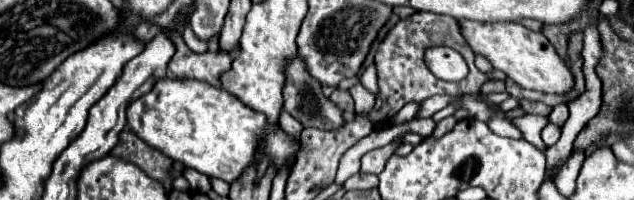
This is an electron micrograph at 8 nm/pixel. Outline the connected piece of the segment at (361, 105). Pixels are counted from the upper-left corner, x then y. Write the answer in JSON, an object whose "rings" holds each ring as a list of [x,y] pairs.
{"rings":[[[356,84],[354,88],[350,88],[350,94],[356,102],[356,114],[360,116],[368,116],[368,112],[374,108],[374,96],[362,88],[362,84]]]}

